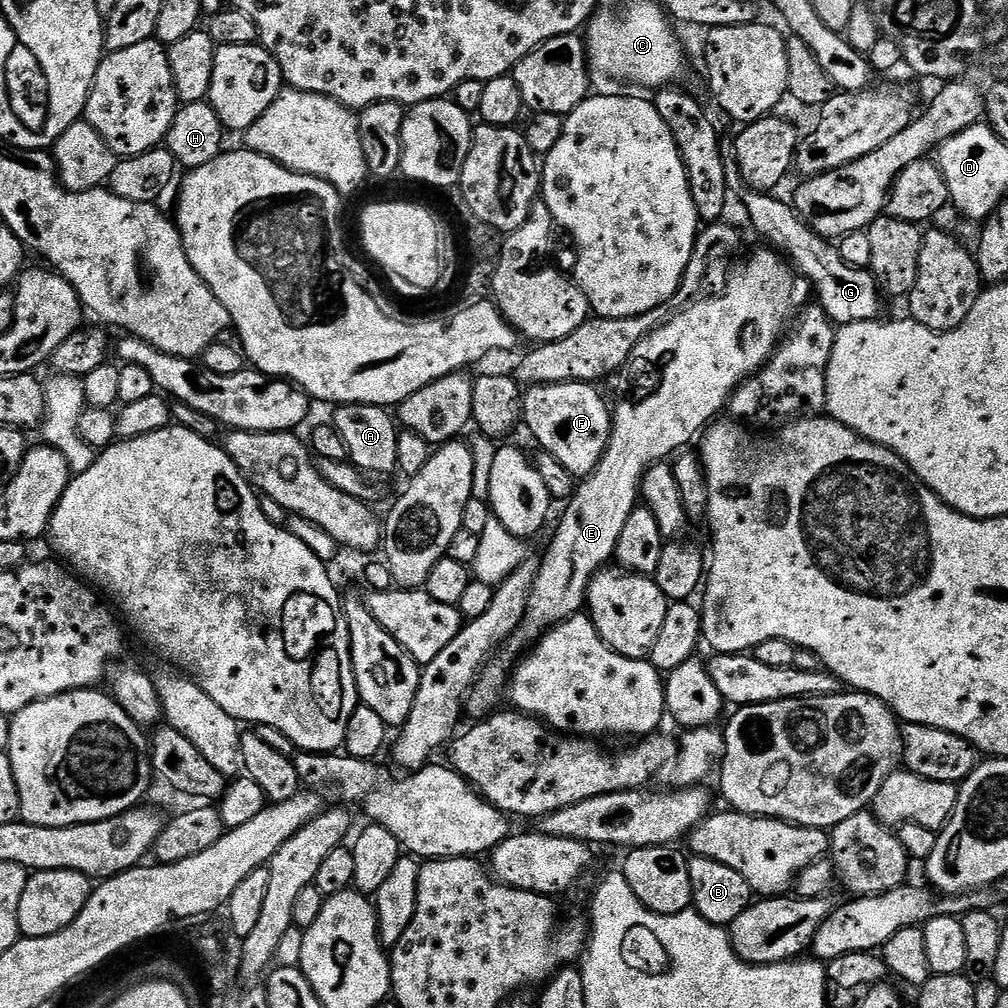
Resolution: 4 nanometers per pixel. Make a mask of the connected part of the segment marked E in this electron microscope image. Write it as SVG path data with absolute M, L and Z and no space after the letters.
M767 251L754 253L737 270L736 276L729 278L721 296L689 303L658 330L642 338L638 346L634 346L630 358L618 373L620 381L616 384L616 404L614 400L611 409L612 437L608 439L604 456L596 469L575 485L570 499L563 505L564 517L548 549L540 556L540 573L534 578L524 616L506 641L510 655L519 657L525 650L531 649L549 628L569 620L585 607L589 582L601 571L602 566L607 565L604 564L607 560L611 561L615 557L618 534L622 534L626 518L630 518L638 506L640 478L645 470L651 464L667 461L673 454L687 449L684 447L691 442L692 435L694 440L697 433L715 421L725 411L732 393L748 377L760 371L768 363L769 356L776 351L785 335L786 325L794 316L792 307L796 300L792 295L796 292L797 277L781 253Z

